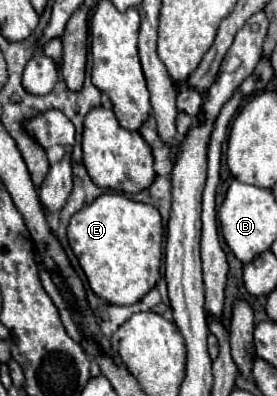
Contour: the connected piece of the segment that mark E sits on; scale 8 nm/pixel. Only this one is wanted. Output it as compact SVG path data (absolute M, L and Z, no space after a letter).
M122 193L100 195L94 203L72 215L68 223L68 243L88 279L90 289L108 303L134 305L138 303L160 279L162 263L162 221L156 207L132 201Z

